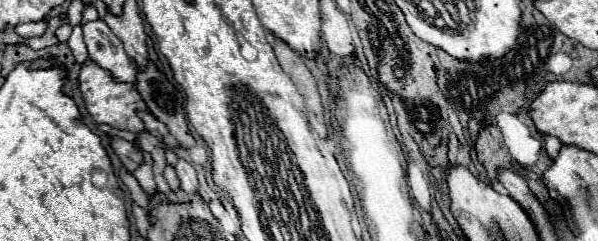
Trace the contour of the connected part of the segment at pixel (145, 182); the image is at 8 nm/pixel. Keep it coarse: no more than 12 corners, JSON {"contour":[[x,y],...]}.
{"contour":[[133,145],[143,153],[143,163],[133,175],[147,193],[157,189],[151,171],[153,159],[149,153]]}

